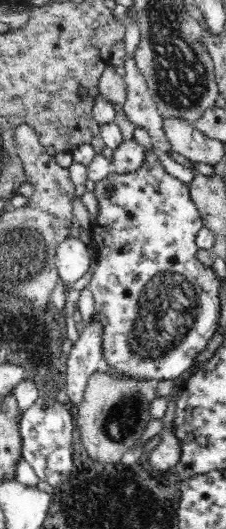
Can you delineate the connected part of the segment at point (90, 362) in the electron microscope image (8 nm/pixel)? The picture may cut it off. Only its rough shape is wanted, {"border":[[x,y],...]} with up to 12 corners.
{"border":[[90,322],[72,345],[61,393],[75,411],[103,367],[103,328]]}

